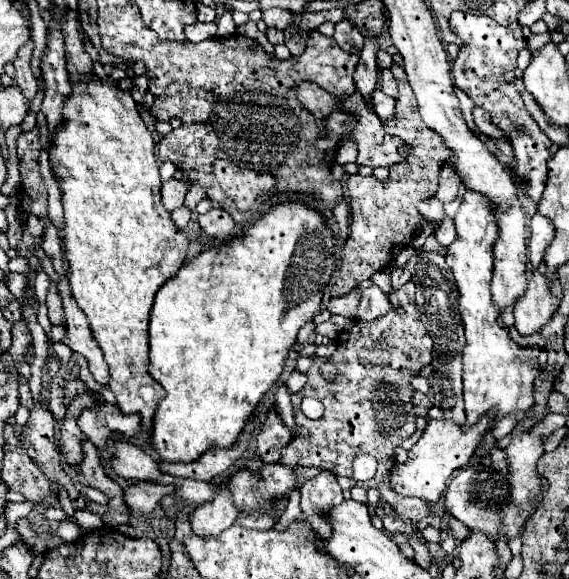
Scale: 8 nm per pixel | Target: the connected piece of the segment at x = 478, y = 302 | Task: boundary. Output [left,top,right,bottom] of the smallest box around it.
[446,192,540,428]

